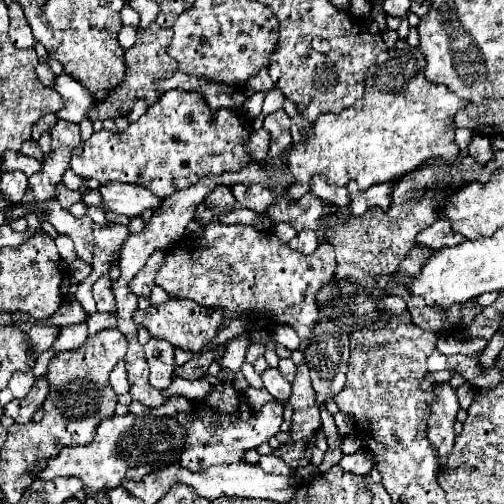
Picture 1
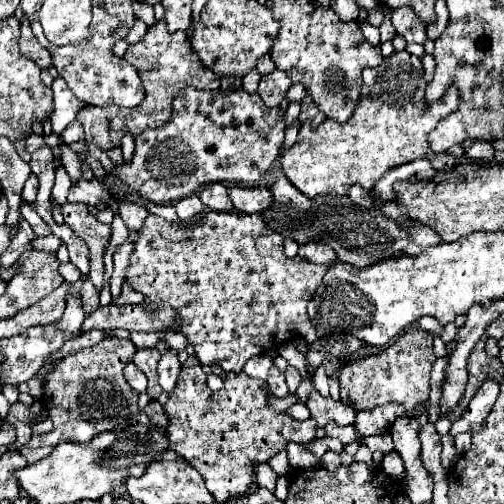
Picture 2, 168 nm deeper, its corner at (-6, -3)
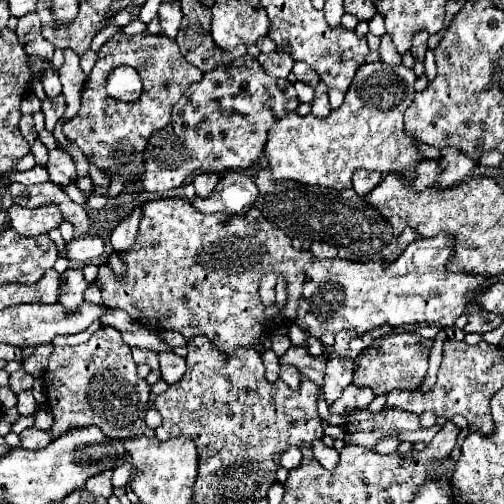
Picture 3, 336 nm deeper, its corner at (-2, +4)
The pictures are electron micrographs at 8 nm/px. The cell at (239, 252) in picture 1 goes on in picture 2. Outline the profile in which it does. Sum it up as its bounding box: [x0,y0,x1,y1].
[126,212,328,372]

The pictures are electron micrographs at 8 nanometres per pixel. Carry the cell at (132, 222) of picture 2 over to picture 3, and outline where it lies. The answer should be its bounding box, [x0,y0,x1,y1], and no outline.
[89,163,110,189]

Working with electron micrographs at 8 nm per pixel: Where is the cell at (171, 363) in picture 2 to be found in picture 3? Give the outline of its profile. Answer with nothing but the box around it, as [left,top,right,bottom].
[158,353,186,385]

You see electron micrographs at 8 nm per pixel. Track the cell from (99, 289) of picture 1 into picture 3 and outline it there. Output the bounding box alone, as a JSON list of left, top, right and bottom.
[110,205,142,251]

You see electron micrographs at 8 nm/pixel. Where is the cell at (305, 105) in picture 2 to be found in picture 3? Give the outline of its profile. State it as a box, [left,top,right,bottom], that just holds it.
[312,81,330,117]

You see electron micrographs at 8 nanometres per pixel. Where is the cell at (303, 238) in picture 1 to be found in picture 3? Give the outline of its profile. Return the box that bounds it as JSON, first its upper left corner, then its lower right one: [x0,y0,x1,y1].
[310,243,338,259]

